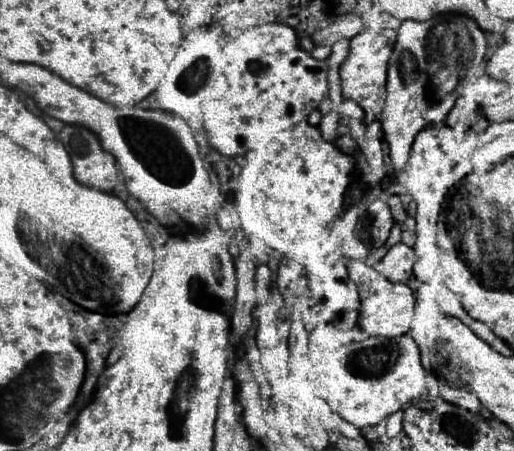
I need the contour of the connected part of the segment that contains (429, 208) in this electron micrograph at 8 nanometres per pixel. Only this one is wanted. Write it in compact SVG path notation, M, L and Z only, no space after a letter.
M433 126L423 130L415 142L413 142L413 150L411 150L411 160L405 168L405 172L397 178L405 188L407 194L413 198L415 202L415 232L417 232L417 240L415 240L415 266L413 266L413 276L419 282L431 282L433 274L439 268L439 260L441 260L441 248L437 246L437 218L439 218L439 210L441 210L441 202L445 192L459 180L465 178L473 166L471 166L471 154L463 144L465 140L465 132L457 126Z

